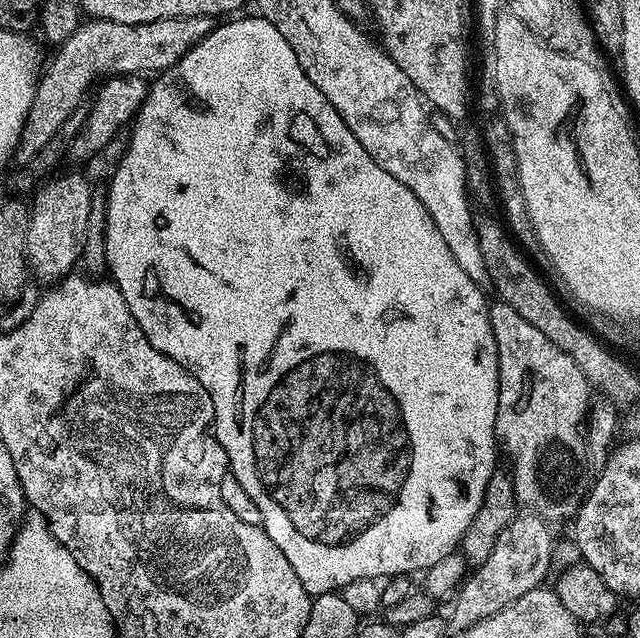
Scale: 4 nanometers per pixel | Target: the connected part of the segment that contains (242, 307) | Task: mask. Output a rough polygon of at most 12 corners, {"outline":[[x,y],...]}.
{"outline":[[263,16],[106,270],[310,596],[457,553],[498,344]]}

